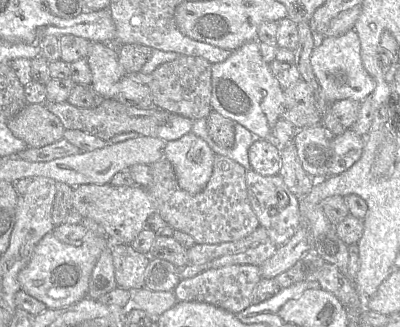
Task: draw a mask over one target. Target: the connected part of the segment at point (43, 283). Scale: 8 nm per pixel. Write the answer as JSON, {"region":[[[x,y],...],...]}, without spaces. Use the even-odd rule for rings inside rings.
{"region":[[[81,223],[55,226],[38,242],[28,263],[20,270],[20,289],[44,303],[48,309],[58,309],[80,301],[87,297],[92,270],[108,243],[105,235],[97,235]]]}

